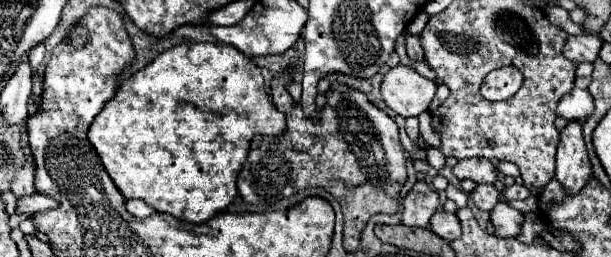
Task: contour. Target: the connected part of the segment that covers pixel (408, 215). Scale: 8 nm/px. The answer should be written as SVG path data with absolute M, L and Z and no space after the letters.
M417 182L413 190L403 198L403 224L405 226L429 226L429 218L439 208L439 196L427 182Z

